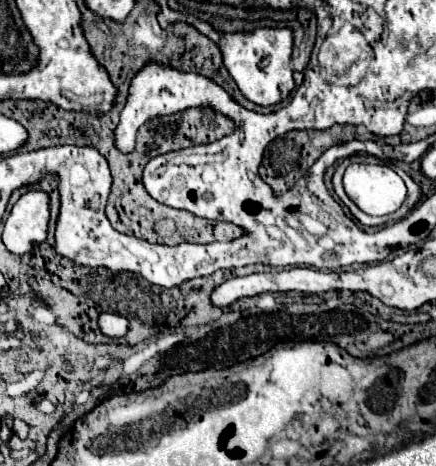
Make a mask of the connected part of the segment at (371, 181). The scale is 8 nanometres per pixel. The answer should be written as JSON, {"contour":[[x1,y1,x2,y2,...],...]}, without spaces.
{"contour":[[351,164,345,170,347,196,367,214,393,214,407,196,405,182,387,165]]}

